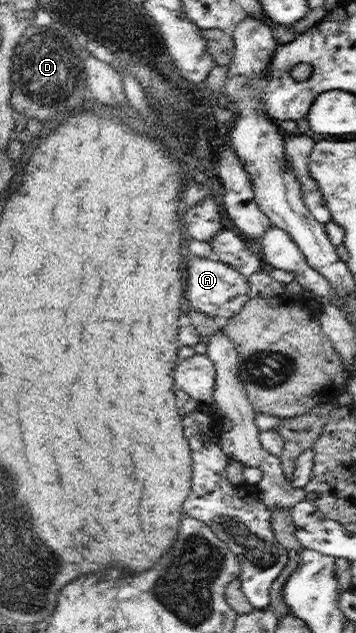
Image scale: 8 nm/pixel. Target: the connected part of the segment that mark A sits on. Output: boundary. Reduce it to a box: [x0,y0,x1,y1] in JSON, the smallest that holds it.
[185,254,249,320]

